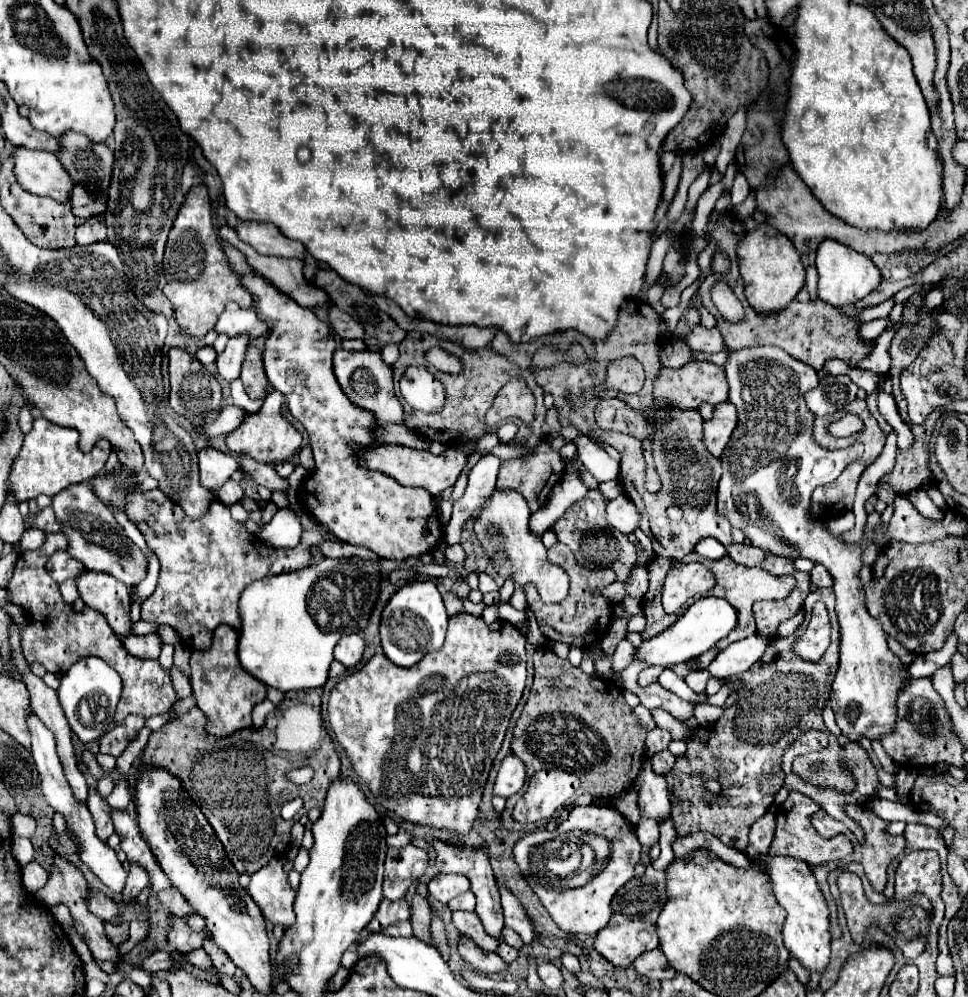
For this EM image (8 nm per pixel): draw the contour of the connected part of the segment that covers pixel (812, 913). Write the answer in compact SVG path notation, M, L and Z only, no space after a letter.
M769 853L765 855L757 855L757 859L751 859L753 867L757 867L759 871L765 873L765 877L769 879L771 887L773 887L773 895L777 899L777 903L787 911L785 923L783 923L783 941L785 947L789 949L791 957L795 957L805 969L819 971L823 973L827 963L829 963L829 911L827 911L827 903L821 895L821 889L817 887L817 881L811 873L811 867L801 861L801 859L793 859L793 857L773 857Z

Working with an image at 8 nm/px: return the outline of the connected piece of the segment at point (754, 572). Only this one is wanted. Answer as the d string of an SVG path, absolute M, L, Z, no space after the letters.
M697 553L697 563L705 563L713 571L713 575L717 579L717 585L707 595L723 597L739 611L739 625L737 625L737 631L735 631L735 641L745 639L745 637L755 633L755 617L753 617L753 609L751 609L753 601L757 601L757 599L785 599L795 587L795 579L785 577L785 591L783 591L783 581L779 581L779 577L773 577L773 575L769 575L767 571L763 571L759 567L749 569L749 567L737 565L733 559L711 561L711 559L705 559L703 555Z

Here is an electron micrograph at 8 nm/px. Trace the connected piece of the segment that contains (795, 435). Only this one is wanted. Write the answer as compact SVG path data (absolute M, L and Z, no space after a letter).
M747 347L741 351L729 351L725 373L729 381L729 401L737 407L739 423L725 447L725 453L721 455L723 463L723 475L717 487L717 511L727 517L727 513L733 513L733 527L739 527L745 537L751 539L755 547L761 547L765 551L771 551L779 557L805 557L815 563L821 563L833 577L833 589L837 595L835 613L839 617L839 629L841 629L841 645L839 645L839 669L831 687L829 707L835 711L837 725L841 727L843 735L849 739L867 737L867 739L879 739L881 735L889 733L895 725L895 701L899 687L903 679L907 677L907 669L901 665L901 661L889 651L887 637L881 631L881 625L877 619L873 619L865 609L865 595L859 579L861 571L861 545L851 543L847 545L843 539L829 535L819 521L809 517L809 505L811 505L811 493L817 485L827 485L829 481L835 481L841 471L861 459L863 455L863 443L855 441L845 451L827 451L819 447L813 439L813 413L805 405L805 393L815 389L819 385L819 377L813 367L793 359L779 347Z

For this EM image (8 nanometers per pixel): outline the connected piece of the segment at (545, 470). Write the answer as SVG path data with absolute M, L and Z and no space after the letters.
M547 439L547 441L541 441L541 443L533 449L531 455L521 457L521 459L505 461L505 463L501 465L501 469L499 469L497 487L499 487L499 489L517 489L517 491L527 499L529 509L531 509L531 511L537 511L537 509L541 509L541 507L547 503L547 499L549 499L553 487L557 485L559 477L563 475L563 471L565 471L565 463L561 461L559 451L555 451L555 449L551 447L551 441Z

